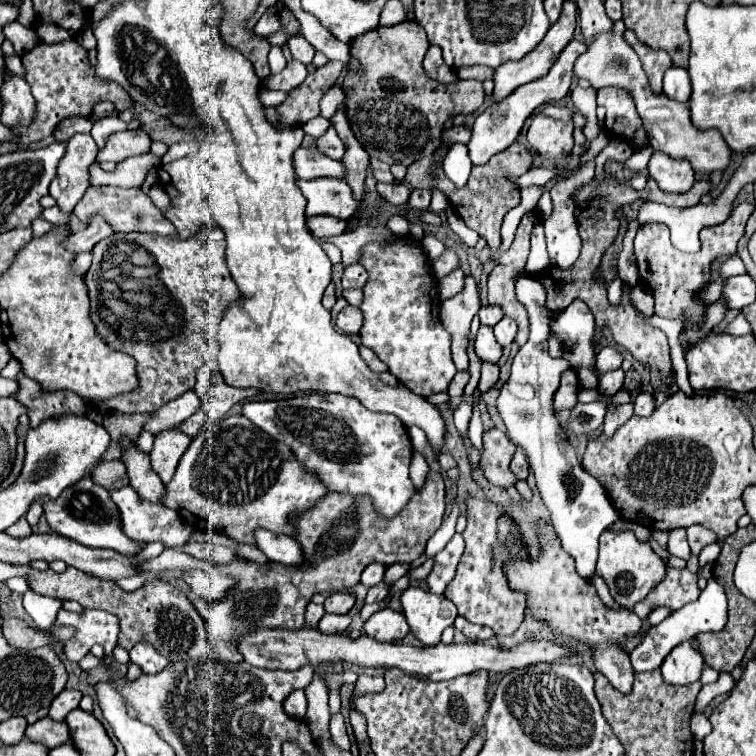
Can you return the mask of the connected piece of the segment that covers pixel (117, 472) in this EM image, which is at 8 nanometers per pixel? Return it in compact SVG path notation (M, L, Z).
M103 461L99 471L95 471L95 475L91 475L91 479L95 485L99 485L107 491L115 491L115 489L129 485L129 477L127 477L123 461Z

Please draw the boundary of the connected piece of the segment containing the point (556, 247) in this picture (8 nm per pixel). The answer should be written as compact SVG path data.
M587 163L585 167L581 167L579 173L575 173L571 179L563 179L557 181L549 195L553 199L553 213L551 217L545 221L545 237L547 237L547 251L549 251L549 259L553 265L561 267L561 269L569 269L577 257L579 257L579 249L581 249L581 239L577 235L577 219L575 219L575 193L587 185L593 179L593 167L595 163Z

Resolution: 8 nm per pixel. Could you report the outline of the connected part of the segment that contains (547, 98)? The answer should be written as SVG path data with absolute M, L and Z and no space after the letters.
M573 39L563 51L561 55L557 57L555 65L551 67L551 71L541 77L541 79L535 79L531 83L525 83L521 87L517 87L509 97L493 103L491 107L487 107L483 113L477 115L473 127L471 127L471 139L467 143L469 147L469 157L473 159L473 165L485 165L495 153L507 149L519 135L525 119L543 103L555 103L555 101L561 101L567 93L569 93L569 87L571 87L571 79L573 79L573 65L575 65L575 59L587 51L587 43L585 41L577 41Z

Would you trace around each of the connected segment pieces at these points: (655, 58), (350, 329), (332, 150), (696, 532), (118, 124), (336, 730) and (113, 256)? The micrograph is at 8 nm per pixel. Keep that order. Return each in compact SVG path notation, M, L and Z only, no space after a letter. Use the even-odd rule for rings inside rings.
M625 29L623 39L625 39L625 41L635 49L635 53L639 55L639 59L641 59L641 63L643 63L643 71L645 71L645 75L647 75L647 79L649 79L649 87L651 87L651 91L653 91L655 95L659 95L659 93L663 91L663 75L665 75L665 71L673 65L669 53L663 51L663 49L657 51L657 49L649 47L649 45L641 43L641 41L635 37L635 31L631 31L631 29Z
M345 307L337 317L335 317L335 325L343 331L343 333L347 333L347 335L351 335L351 333L359 333L359 329L363 327L363 313L361 313L361 309L359 307Z
M331 127L325 135L321 135L321 137L317 139L317 149L319 149L323 155L331 157L331 159L341 159L341 157L343 157L345 147L343 147L343 141L339 139L335 127Z
M693 525L693 527L687 529L687 539L689 539L689 545L691 545L691 553L699 555L705 545L709 545L717 539L717 535L711 529L705 529L703 525Z
M107 117L107 119L101 119L97 123L93 123L93 129L91 129L91 135L95 135L95 139L99 139L99 147L105 145L107 137L115 131L125 131L125 129L137 129L139 127L139 121L135 117L135 121L131 125L125 125L123 121L119 121L119 117Z
M335 715L331 719L331 741L343 749L343 751L349 751L349 735L345 731L345 723L343 723L343 715Z
M113 233L93 247L93 263L85 279L91 299L91 319L97 327L97 333L109 347L133 355L137 361L139 391L119 395L107 403L99 403L99 407L105 411L155 413L165 403L193 389L197 381L195 373L203 365L203 347L209 345L207 339L211 339L213 327L221 323L221 317L227 313L229 305L241 299L241 291L225 265L225 245L219 241L201 241L195 237L175 239L151 233ZM167 313L175 317L175 321L169 321ZM189 327L193 327L191 343L185 335Z

